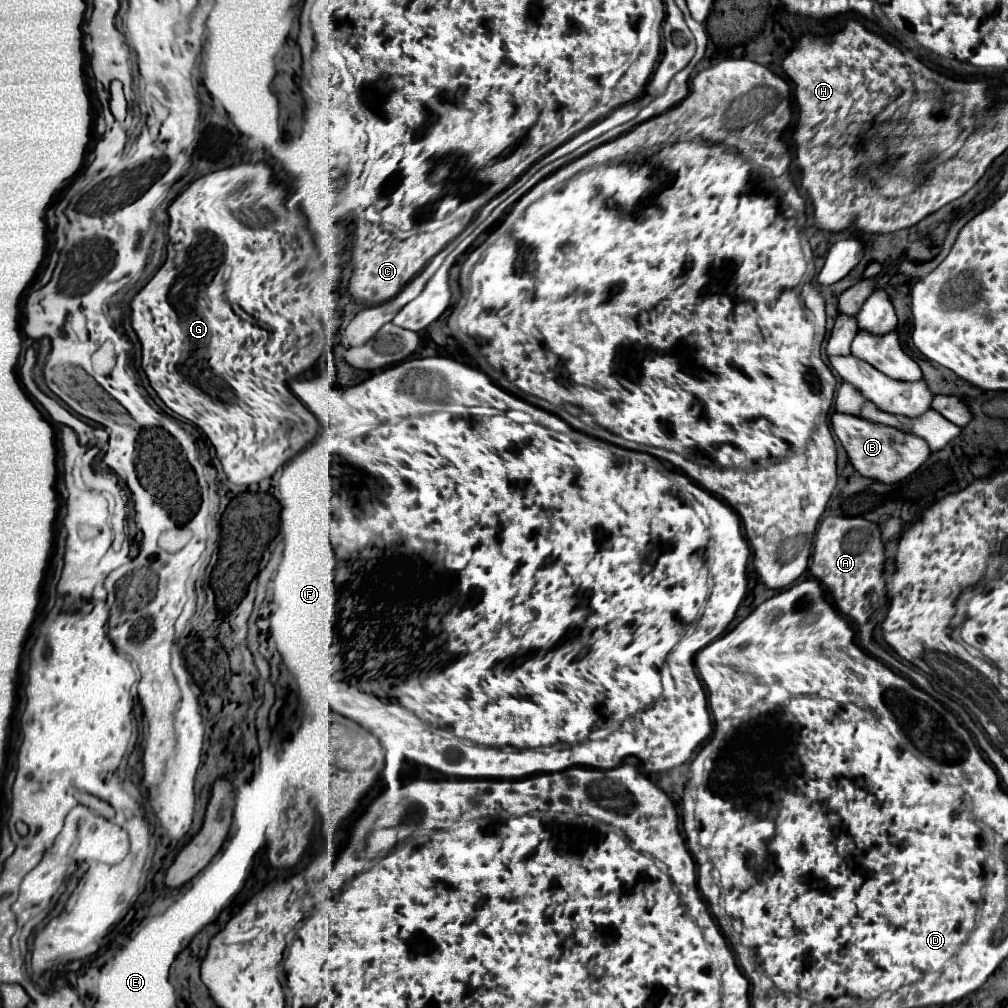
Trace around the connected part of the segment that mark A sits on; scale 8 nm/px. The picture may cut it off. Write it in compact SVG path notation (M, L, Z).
M827 516L815 532L809 572L831 594L837 610L863 626L871 620L873 598L871 592L883 584L885 544L881 542L879 526L859 516Z

